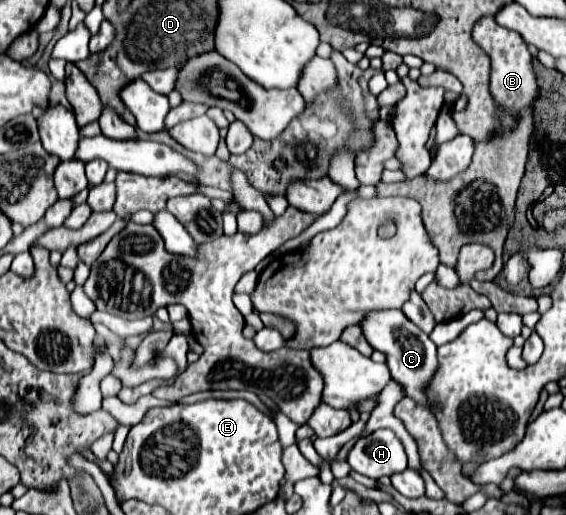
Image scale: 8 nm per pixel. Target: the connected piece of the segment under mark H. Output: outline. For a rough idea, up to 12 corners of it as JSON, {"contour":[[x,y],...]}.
{"contour":[[391,429],[359,439],[347,457],[353,471],[379,479],[407,469]]}

